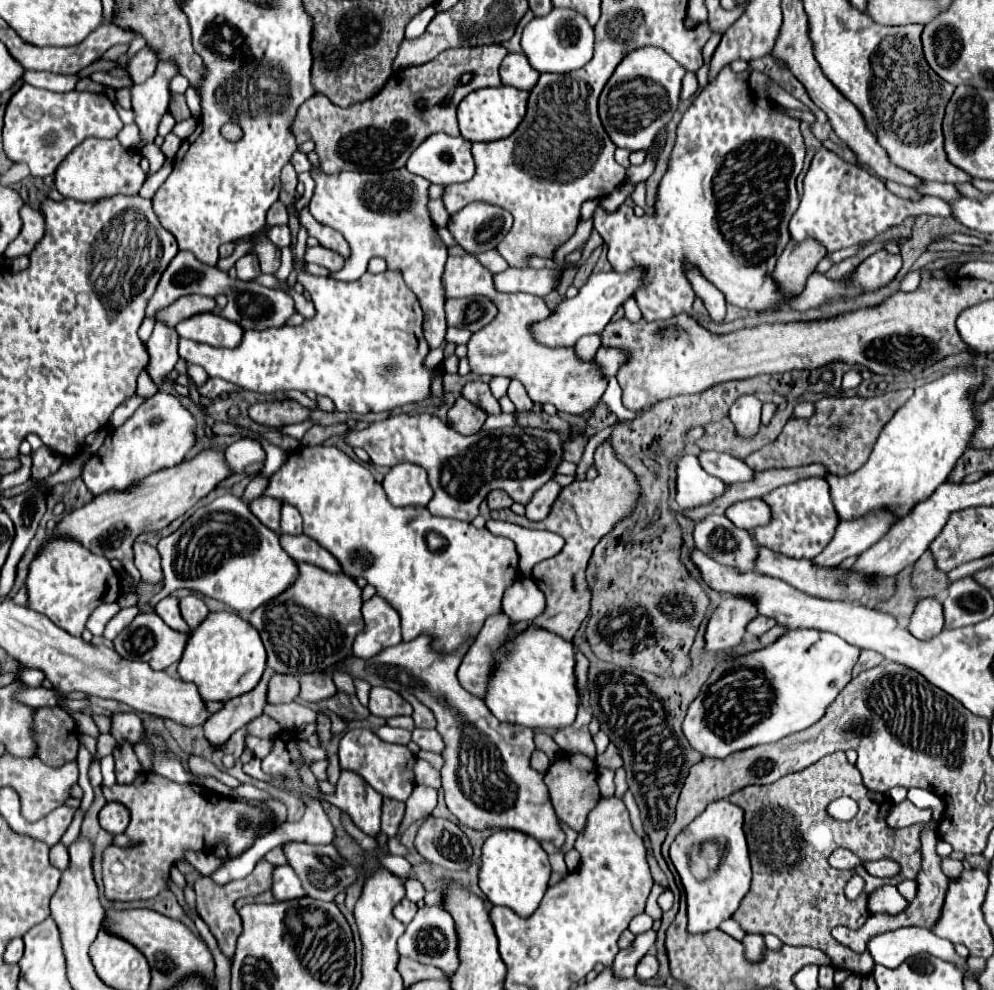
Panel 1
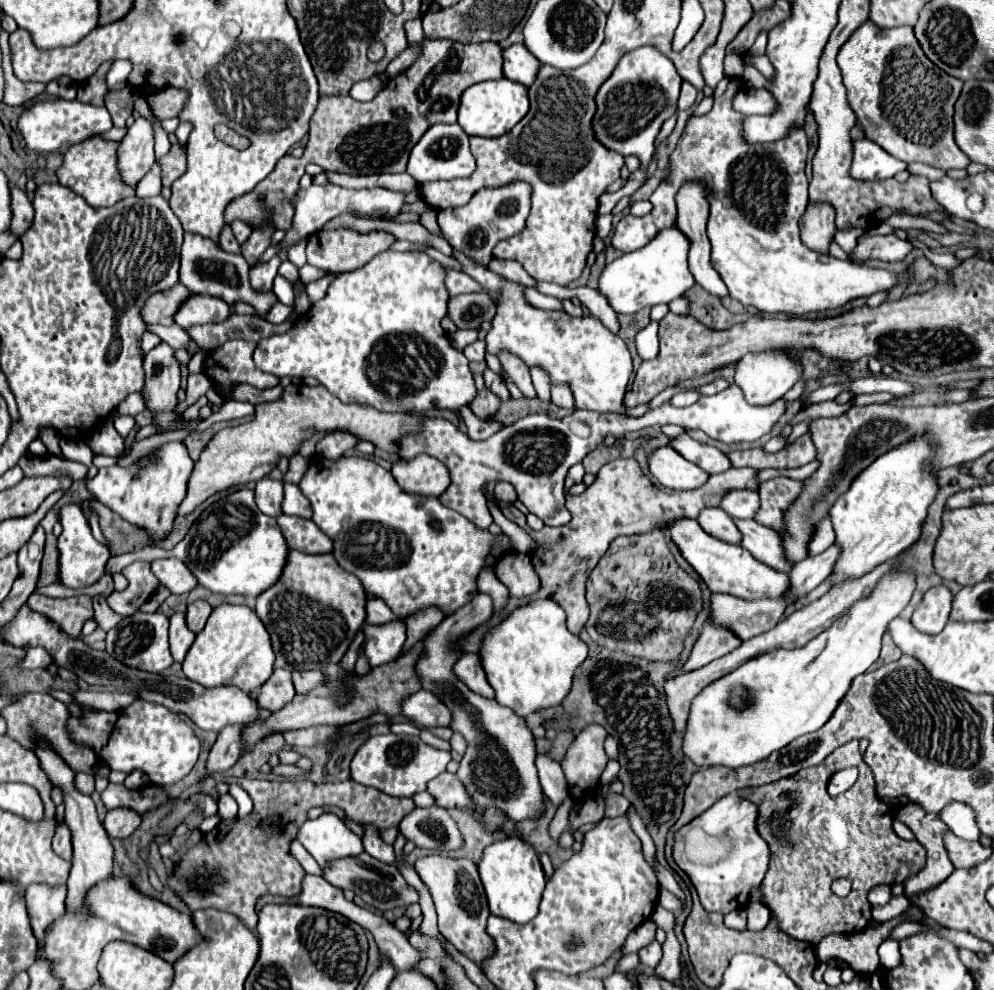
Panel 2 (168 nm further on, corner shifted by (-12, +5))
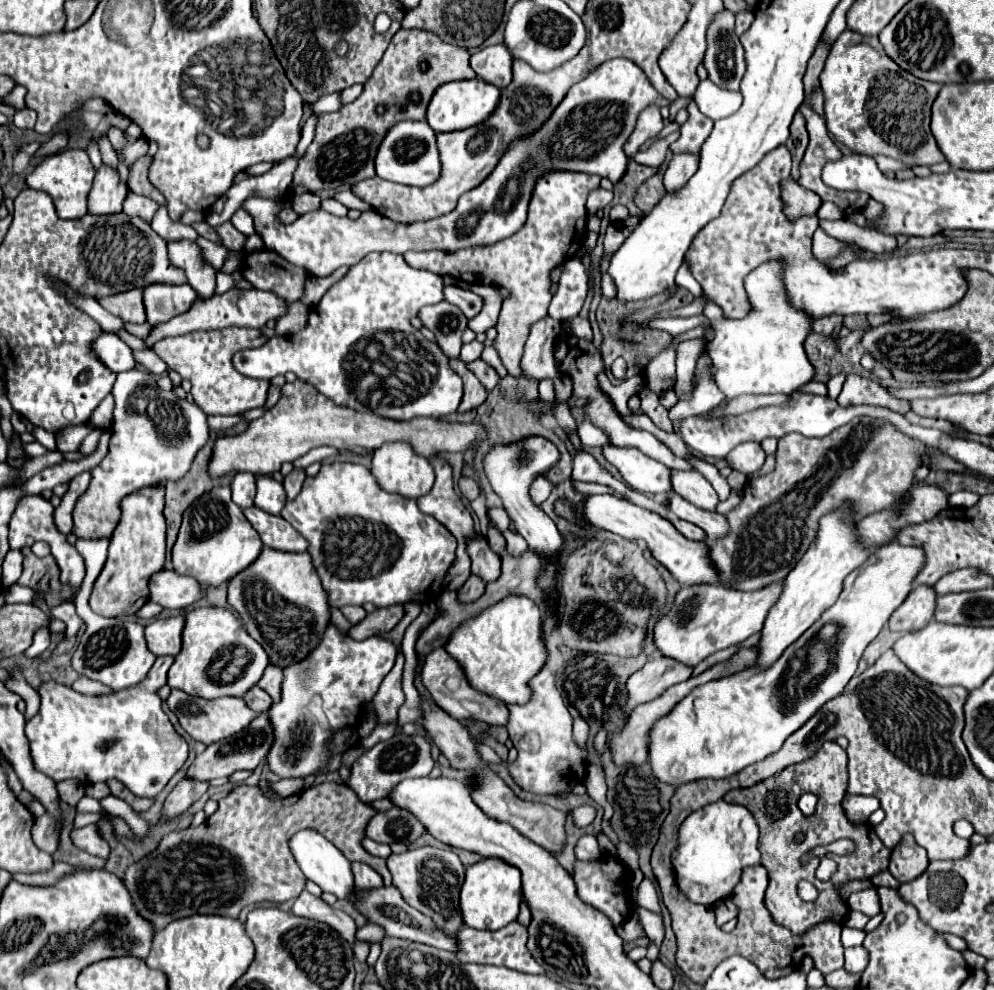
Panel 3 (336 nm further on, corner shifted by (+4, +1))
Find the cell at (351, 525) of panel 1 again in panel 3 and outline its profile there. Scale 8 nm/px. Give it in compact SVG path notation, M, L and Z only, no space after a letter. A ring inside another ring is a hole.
M322 464L316 476L304 480L302 492L286 502L282 518L308 540L308 552L312 554L322 586L328 590L328 602L334 608L346 604L362 606L366 602L372 602L376 608L386 608L392 604L436 600L444 590L444 576L448 576L448 568L456 560L456 538L448 528L436 522L436 518L422 514L414 498L384 492L372 478L372 472L360 464Z

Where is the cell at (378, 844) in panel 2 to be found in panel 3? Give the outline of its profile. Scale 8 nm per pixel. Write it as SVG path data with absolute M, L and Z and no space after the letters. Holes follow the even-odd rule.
M352 862L352 874L356 888L374 888L382 886L382 876L368 864L356 864Z

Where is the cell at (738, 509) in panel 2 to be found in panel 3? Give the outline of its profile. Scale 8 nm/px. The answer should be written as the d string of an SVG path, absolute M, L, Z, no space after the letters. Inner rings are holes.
M672 470L672 486L676 494L680 494L682 498L686 498L688 502L692 502L698 508L714 512L720 502L716 490L710 486L710 482L700 472Z

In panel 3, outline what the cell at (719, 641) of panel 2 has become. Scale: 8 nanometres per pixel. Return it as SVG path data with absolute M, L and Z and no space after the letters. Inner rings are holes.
M656 654L638 672L630 676L626 684L628 704L624 706L624 710L630 714L634 706L658 698L668 686L688 680L692 672L694 672L694 666L688 668L688 664L676 664L676 660L668 660L668 656Z

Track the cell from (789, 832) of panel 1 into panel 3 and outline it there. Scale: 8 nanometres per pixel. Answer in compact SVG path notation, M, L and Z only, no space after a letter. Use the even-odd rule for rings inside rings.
M828 742L824 744L812 758L788 766L780 774L762 780L750 788L742 790L730 790L724 800L732 804L750 806L752 816L756 818L756 824L760 828L760 854L762 854L762 866L768 870L768 888L764 894L764 904L772 916L772 920L784 928L788 928L794 934L806 934L812 926L836 920L838 924L844 922L844 916L848 916L848 906L844 904L844 898L840 896L840 888L852 880L870 880L876 874L888 870L890 850L880 842L874 828L870 824L854 824L848 820L842 800L846 796L848 786L848 770L846 770L846 752L836 744ZM806 792L812 792L818 796L816 814L804 816L798 808L798 798ZM796 834L804 834L802 842L796 840ZM838 838L850 838L856 842L856 852L844 858L836 858L838 872L832 876L830 882L818 882L814 872L820 864L820 858L810 858L806 864L802 864L802 856L814 850L816 846L826 846ZM808 880L812 882L820 896L814 902L804 902L796 886L798 882Z

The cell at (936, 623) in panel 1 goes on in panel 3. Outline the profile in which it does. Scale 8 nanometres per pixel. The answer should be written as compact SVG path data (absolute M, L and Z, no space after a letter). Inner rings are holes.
M916 586L904 604L896 608L896 612L888 620L888 628L894 632L912 632L928 626L934 618L936 594L930 586Z

